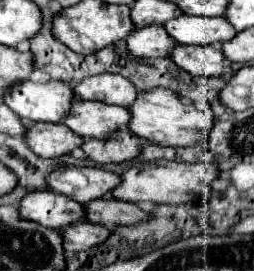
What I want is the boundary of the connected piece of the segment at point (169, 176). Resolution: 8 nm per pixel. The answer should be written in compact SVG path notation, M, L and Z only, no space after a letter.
M139 162L121 174L121 184L111 190L111 196L127 202L147 200L155 204L181 204L181 202L193 200L195 196L209 194L211 182L215 180L215 176L217 176L217 168L207 162L191 162L191 164L159 162L159 166Z

